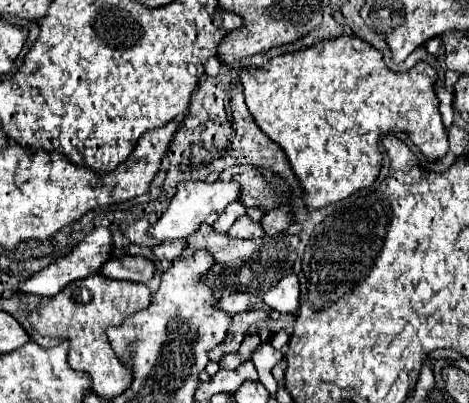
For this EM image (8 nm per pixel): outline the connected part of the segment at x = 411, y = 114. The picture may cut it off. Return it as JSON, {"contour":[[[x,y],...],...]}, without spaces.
{"contour":[[[358,35],[322,39],[312,47],[274,57],[262,67],[240,71],[250,113],[254,115],[258,127],[288,155],[290,165],[306,191],[306,205],[310,209],[326,207],[346,199],[358,189],[372,186],[383,162],[382,154],[378,154],[378,141],[392,129],[408,133],[414,145],[428,157],[428,161],[448,153],[448,133],[438,111],[440,101],[434,93],[436,79],[436,69],[426,61],[418,61],[404,73],[390,71],[384,63],[382,51],[374,49]]]}

